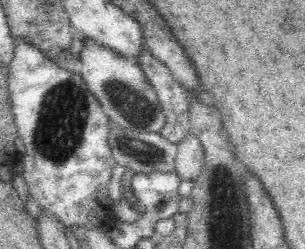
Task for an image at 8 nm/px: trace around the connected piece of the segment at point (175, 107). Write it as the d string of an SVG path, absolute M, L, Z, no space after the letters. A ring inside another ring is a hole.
M146 47L140 52L137 64L154 87L158 102L166 114L166 124L158 133L168 142L177 144L191 130L189 91L172 76L171 70L163 62L153 57Z

